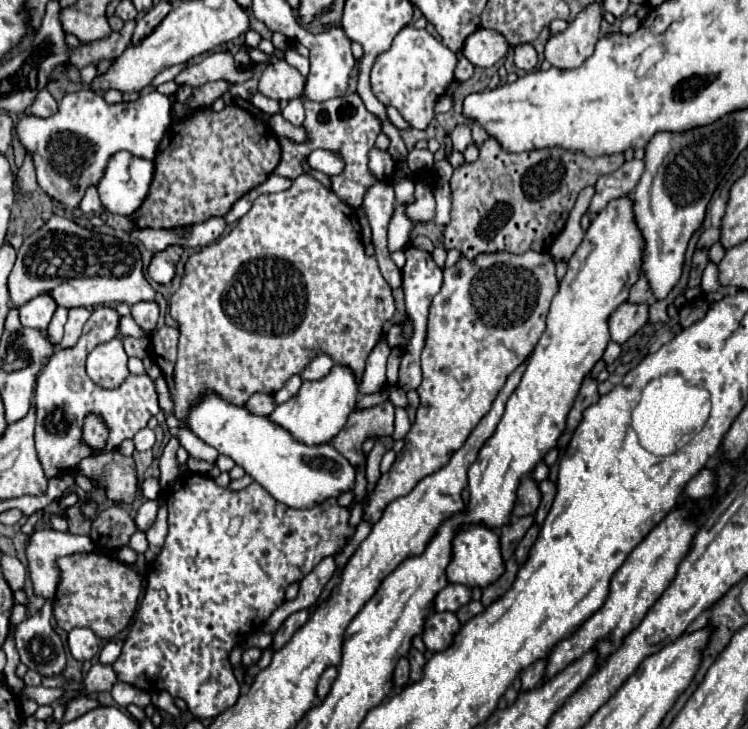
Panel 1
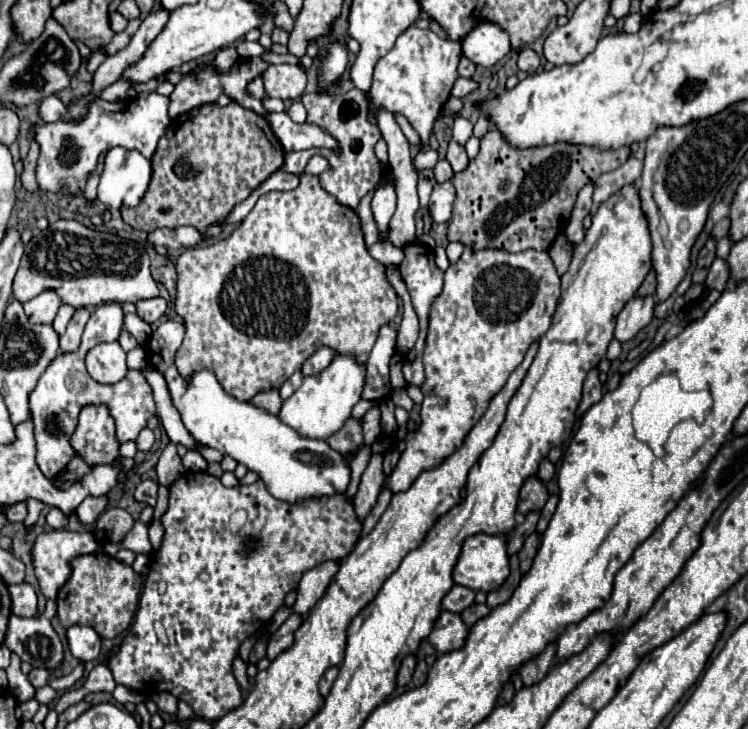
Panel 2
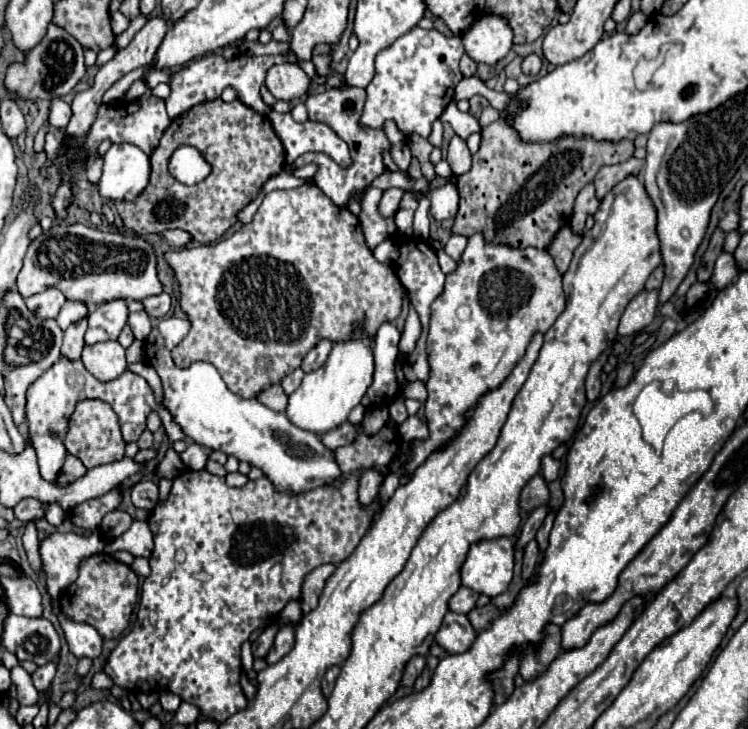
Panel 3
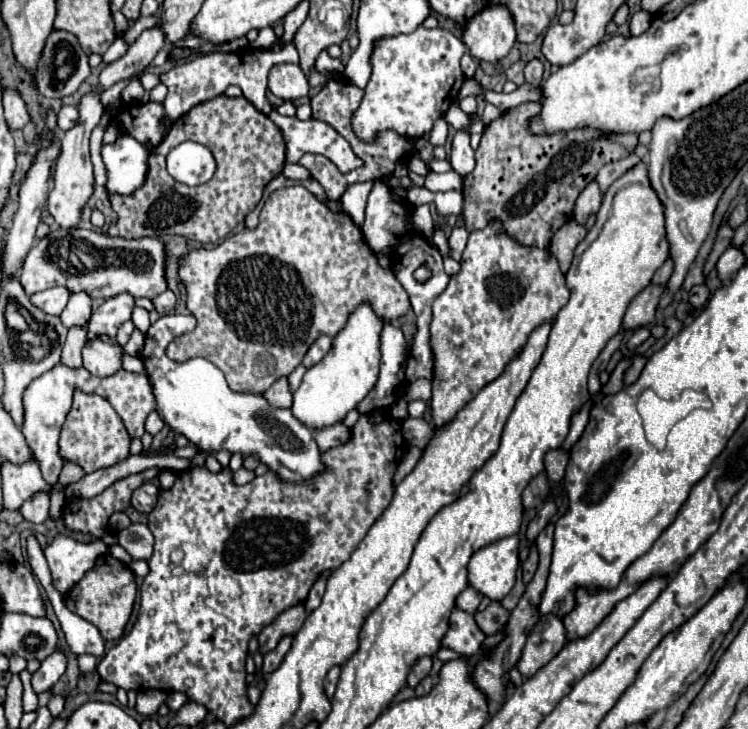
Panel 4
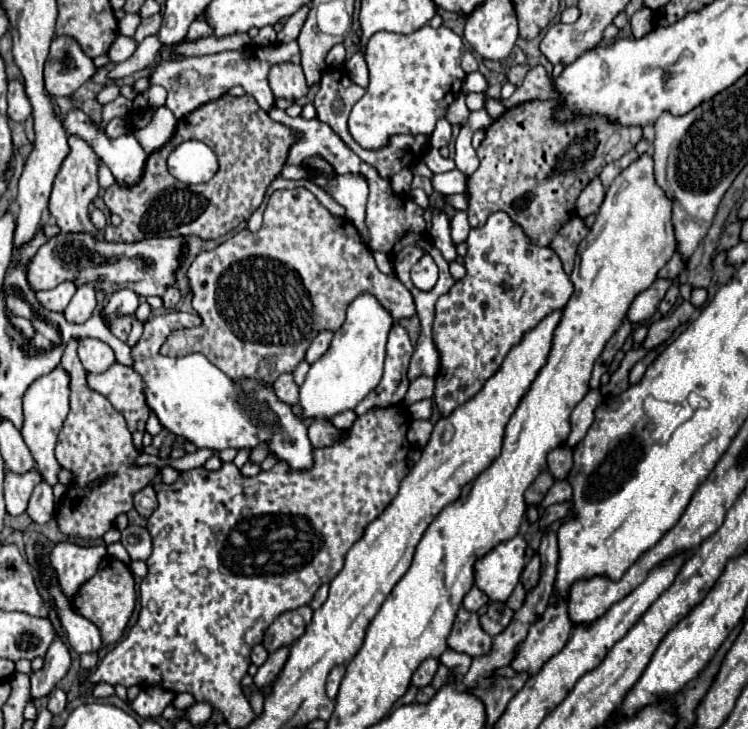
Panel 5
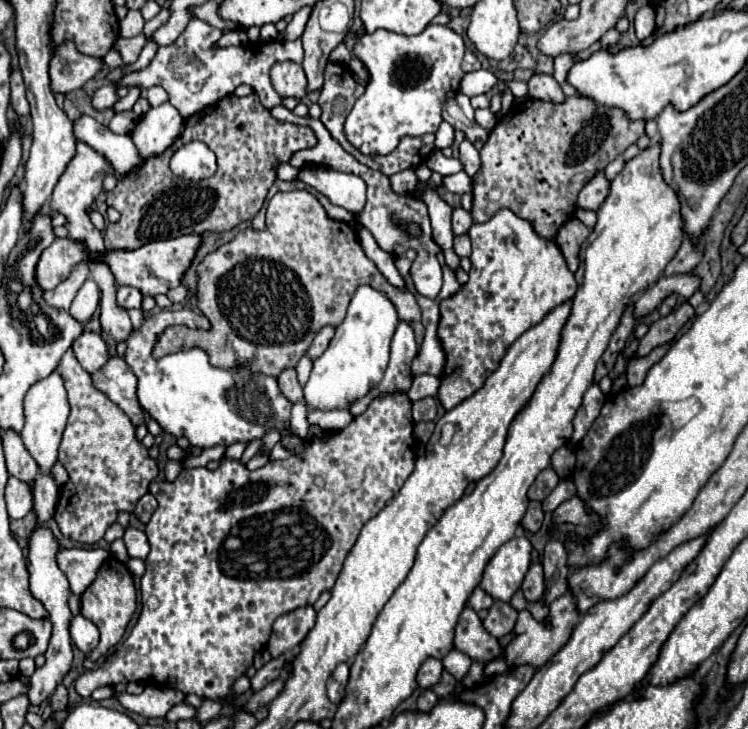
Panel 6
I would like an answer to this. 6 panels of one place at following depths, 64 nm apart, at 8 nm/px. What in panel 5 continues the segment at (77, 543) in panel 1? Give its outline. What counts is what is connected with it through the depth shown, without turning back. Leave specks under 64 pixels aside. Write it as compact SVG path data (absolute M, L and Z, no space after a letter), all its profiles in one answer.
M60 542L50 550L50 566L56 570L60 590L66 596L74 596L82 584L86 584L106 556L106 546L78 546L72 542Z

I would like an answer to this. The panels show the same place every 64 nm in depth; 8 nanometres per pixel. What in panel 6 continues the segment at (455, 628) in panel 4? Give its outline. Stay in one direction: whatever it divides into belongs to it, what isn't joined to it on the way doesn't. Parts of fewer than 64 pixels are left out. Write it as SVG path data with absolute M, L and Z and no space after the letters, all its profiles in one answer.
M464 608L464 612L460 614L454 646L480 664L492 662L494 658L500 658L504 654L500 640L484 630L478 614L472 608Z

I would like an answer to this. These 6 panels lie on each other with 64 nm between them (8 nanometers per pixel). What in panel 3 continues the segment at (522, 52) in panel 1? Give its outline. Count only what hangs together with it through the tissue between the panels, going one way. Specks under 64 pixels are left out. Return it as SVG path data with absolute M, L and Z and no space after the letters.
M536 54L526 56L524 62L522 62L522 72L528 74L528 76L538 76L540 68L542 68L542 60L540 60Z

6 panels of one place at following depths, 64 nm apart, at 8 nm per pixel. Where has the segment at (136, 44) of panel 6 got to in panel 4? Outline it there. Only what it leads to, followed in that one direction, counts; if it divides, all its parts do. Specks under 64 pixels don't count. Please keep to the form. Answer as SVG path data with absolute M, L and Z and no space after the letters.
M118 36L118 38L114 40L114 44L108 48L108 52L102 56L102 60L104 60L106 64L110 64L110 62L122 58L122 56L128 52L128 48L130 48L130 44L126 44L126 40L124 40L122 36Z

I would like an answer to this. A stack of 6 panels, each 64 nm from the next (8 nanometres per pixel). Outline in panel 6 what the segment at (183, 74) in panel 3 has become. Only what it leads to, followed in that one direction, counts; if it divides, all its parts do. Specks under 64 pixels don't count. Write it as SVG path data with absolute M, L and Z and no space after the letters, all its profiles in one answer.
M192 18L186 30L178 36L178 40L170 46L158 48L154 60L150 66L138 72L126 72L116 82L116 88L120 86L136 86L140 90L146 90L150 86L162 86L168 92L169 102L172 102L178 112L184 118L190 118L198 112L202 112L208 106L214 106L218 100L232 94L240 84L248 84L254 88L254 92L260 96L260 102L266 108L274 108L282 103L282 97L275 91L268 76L268 70L274 62L290 60L301 64L304 57L302 40L271 41L266 43L248 44L248 46L228 46L217 48L215 43L223 32L218 28L212 28L202 20Z

